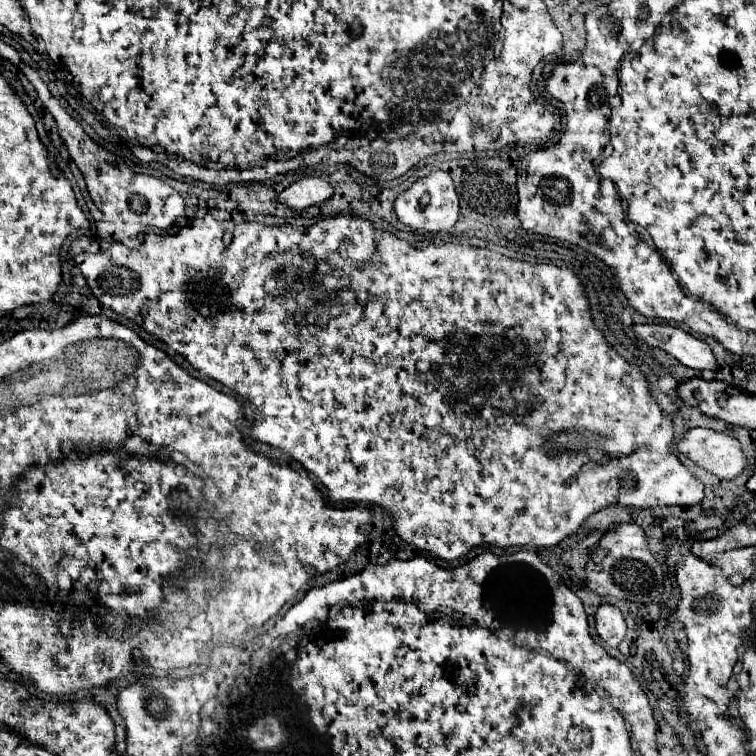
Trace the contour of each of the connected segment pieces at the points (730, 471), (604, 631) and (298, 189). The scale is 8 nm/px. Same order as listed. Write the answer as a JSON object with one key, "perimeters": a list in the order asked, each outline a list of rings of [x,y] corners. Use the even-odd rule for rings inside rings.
{"perimeters":[[[[691,428],[685,430],[677,440],[677,448],[693,464],[725,480],[735,478],[745,468],[745,454],[741,450],[741,444],[725,432]]],[[[601,604],[597,614],[595,614],[595,628],[599,638],[605,642],[605,646],[617,646],[625,632],[625,618],[621,614],[621,610],[617,610],[617,606],[613,604]]],[[[303,178],[287,186],[279,194],[279,202],[291,210],[305,210],[309,206],[323,204],[327,198],[331,198],[331,194],[333,186],[323,178]]]]}

